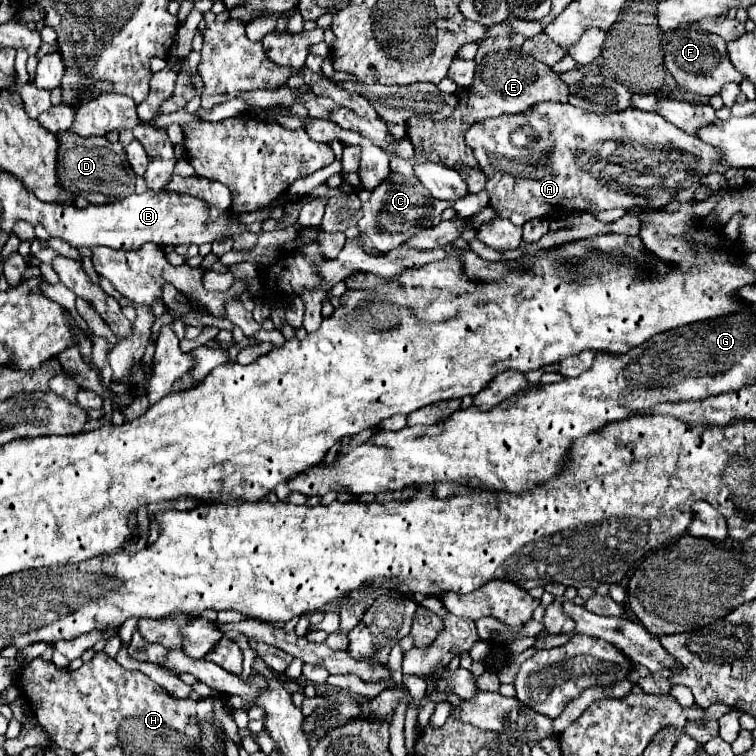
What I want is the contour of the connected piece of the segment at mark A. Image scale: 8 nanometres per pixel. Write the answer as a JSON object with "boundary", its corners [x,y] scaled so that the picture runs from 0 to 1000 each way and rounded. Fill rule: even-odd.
{"boundary":[[[733,135],[709,138],[706,143],[680,153],[635,159],[616,175],[616,190],[624,196],[630,212],[635,214],[635,225],[643,230],[643,254],[648,259],[646,272],[659,283],[680,291],[680,296],[690,299],[704,288],[735,286],[733,280],[754,283],[762,278],[794,280],[812,275],[812,254],[807,249],[796,249],[796,243],[791,243],[791,235],[765,217],[767,201],[787,193],[791,187],[802,187],[799,175],[808,175],[808,169],[812,180],[820,180],[820,185],[833,183],[833,188],[862,188],[857,193],[897,196],[899,200],[913,198],[915,204],[921,204],[921,196],[910,196],[907,175],[899,175],[899,190],[892,190],[892,175],[878,175],[878,156],[868,148],[828,143],[825,148],[788,151],[759,143],[757,138]],[[685,161],[690,164],[690,169],[685,167]],[[725,204],[728,214],[722,212]],[[675,214],[688,214],[693,217],[693,222],[701,222],[698,233],[683,233],[680,225],[672,225]]]}

